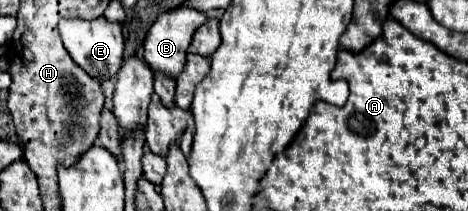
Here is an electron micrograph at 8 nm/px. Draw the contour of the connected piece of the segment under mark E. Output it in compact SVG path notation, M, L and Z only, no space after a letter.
M103 16L89 20L89 22L79 20L79 18L73 18L73 20L63 18L59 22L59 34L61 34L63 44L65 44L67 52L71 54L71 58L81 68L85 68L85 72L91 78L95 78L99 82L115 78L115 74L119 72L121 62L123 62L123 30L121 30L121 24L109 22Z

